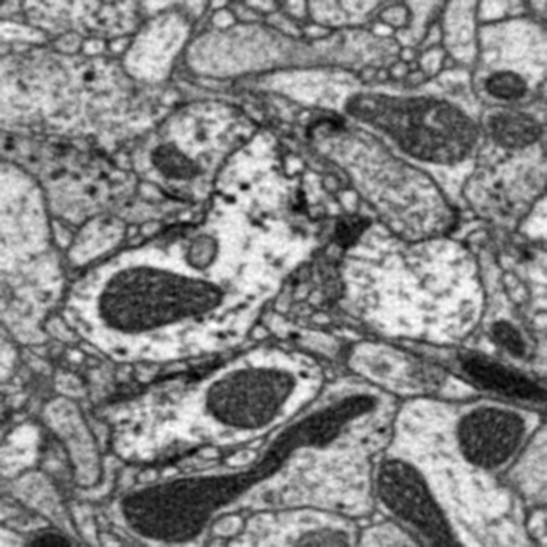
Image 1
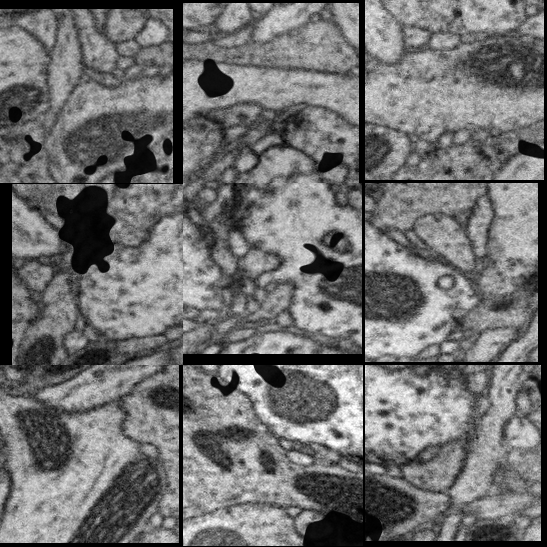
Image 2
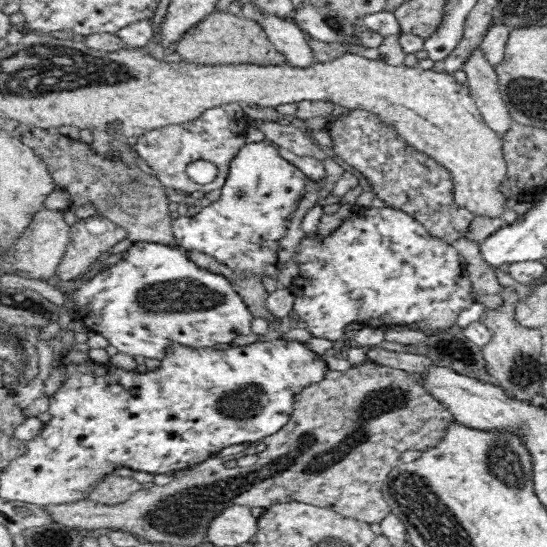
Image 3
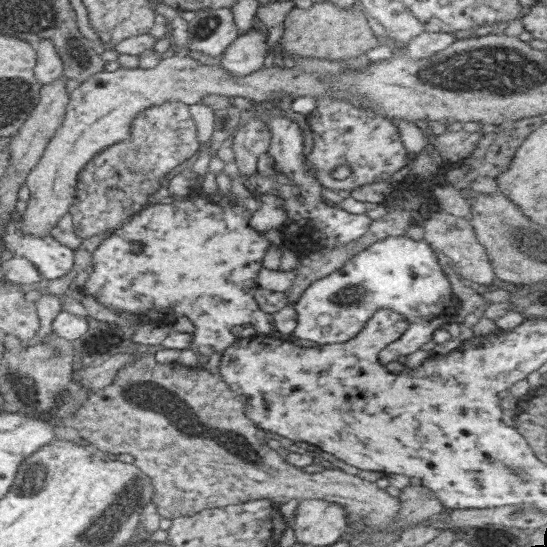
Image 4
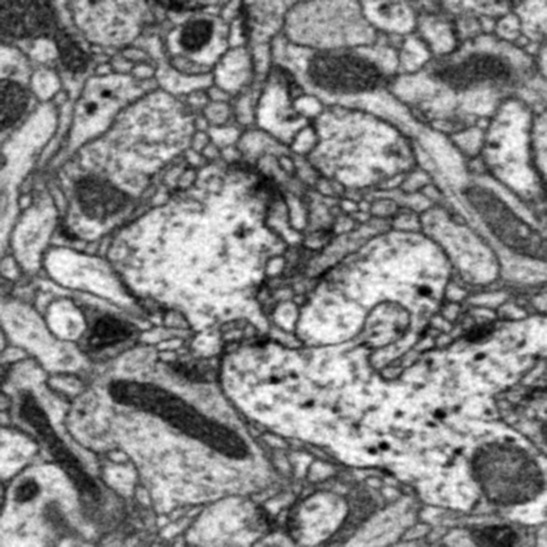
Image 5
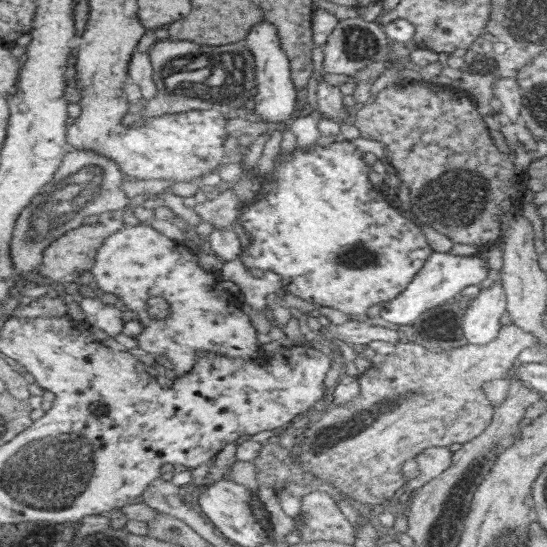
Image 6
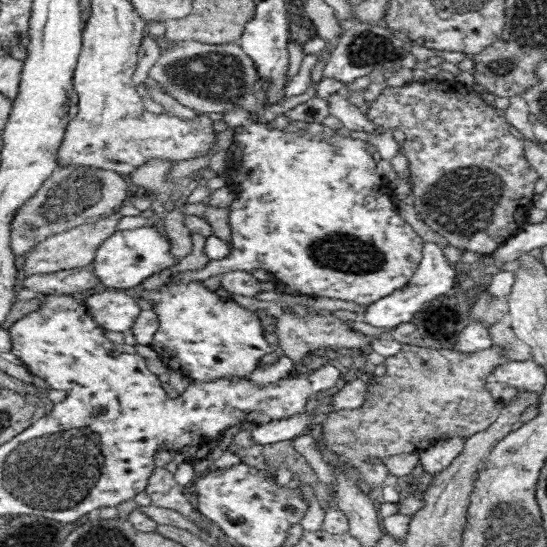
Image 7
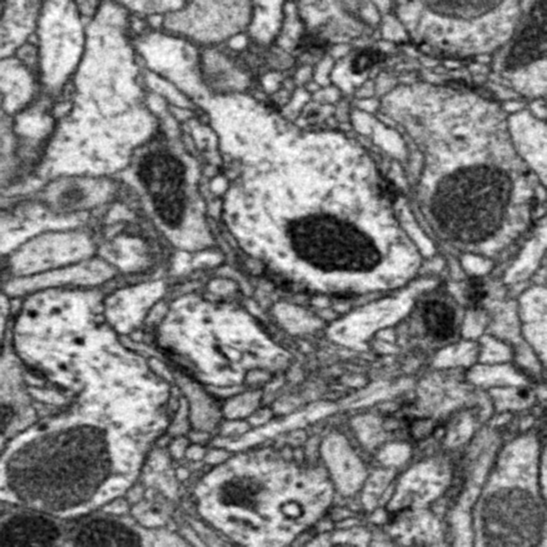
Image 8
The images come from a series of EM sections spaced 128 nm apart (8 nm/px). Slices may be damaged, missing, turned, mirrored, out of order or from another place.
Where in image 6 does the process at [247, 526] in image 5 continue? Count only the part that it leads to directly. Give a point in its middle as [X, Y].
[324, 520]

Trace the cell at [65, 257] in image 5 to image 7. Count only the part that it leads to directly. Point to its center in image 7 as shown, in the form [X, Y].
[436, 277]

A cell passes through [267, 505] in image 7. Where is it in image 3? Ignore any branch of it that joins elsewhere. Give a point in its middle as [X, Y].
[233, 527]

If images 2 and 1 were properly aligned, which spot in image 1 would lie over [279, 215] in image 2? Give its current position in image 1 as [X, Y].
[263, 227]

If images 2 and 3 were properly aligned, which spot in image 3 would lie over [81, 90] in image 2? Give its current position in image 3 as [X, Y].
[456, 81]

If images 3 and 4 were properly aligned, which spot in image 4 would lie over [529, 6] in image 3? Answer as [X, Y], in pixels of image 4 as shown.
[17, 6]

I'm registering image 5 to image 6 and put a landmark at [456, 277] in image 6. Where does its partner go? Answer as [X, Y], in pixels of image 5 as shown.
[90, 277]

